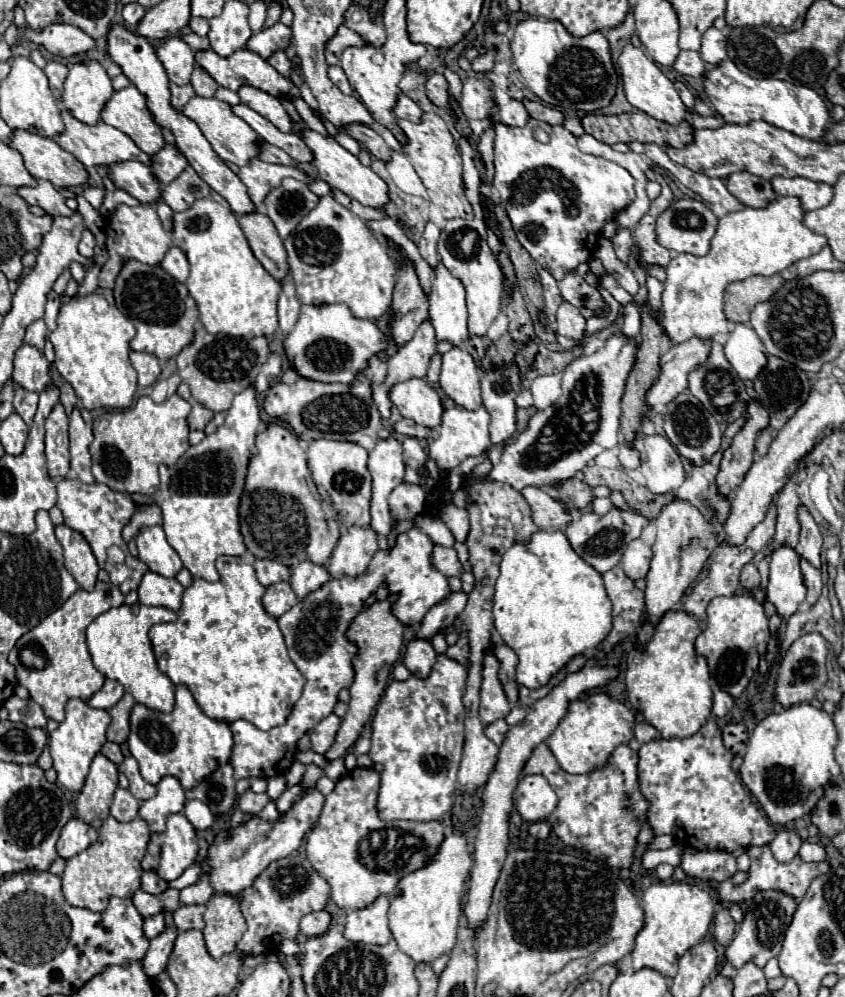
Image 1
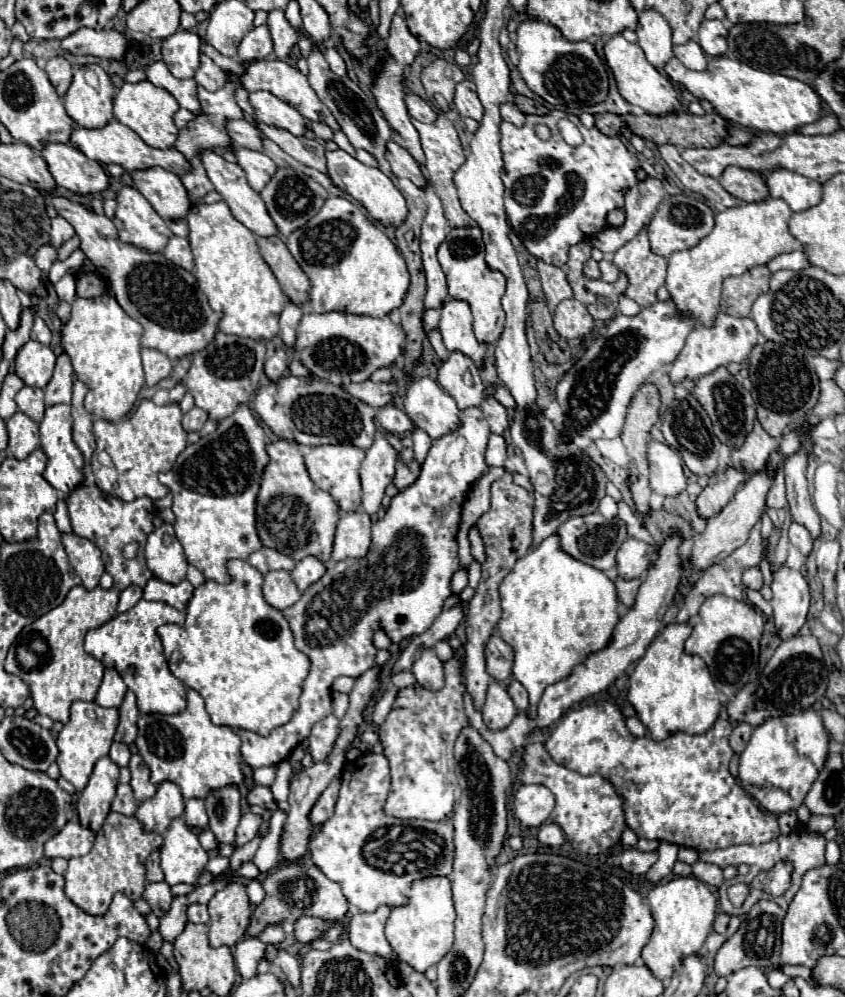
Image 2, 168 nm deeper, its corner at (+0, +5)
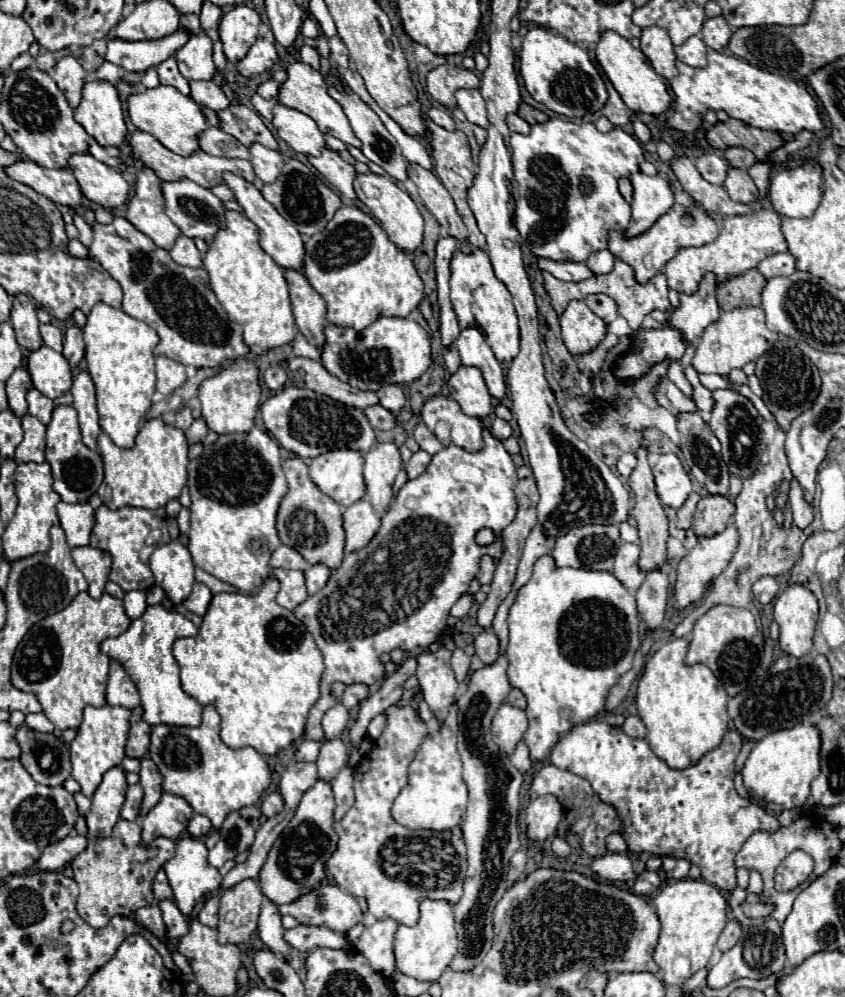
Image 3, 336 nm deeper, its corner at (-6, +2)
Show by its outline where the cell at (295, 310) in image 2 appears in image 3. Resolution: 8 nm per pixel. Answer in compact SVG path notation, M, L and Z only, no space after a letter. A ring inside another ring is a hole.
M297 332L295 340L293 340L293 356L305 356L305 358L319 360L319 350L313 344L309 344L301 332Z

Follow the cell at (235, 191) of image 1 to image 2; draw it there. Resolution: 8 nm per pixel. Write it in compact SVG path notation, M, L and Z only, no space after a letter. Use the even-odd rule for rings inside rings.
M203 149L201 155L203 155L203 165L205 165L205 171L207 171L207 177L211 179L211 183L215 185L215 189L221 193L223 201L229 205L233 217L235 217L239 223L243 223L243 225L245 225L251 233L255 233L257 237L275 237L275 235L279 235L279 229L277 229L277 225L273 223L271 215L267 213L267 207L265 207L261 195L249 187L249 183L247 183L247 179L245 179L245 171L243 171L237 163L229 163L229 161L225 161L223 157L215 155L213 151Z

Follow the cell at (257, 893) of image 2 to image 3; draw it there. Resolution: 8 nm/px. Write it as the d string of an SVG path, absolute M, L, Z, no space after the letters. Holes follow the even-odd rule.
M265 898L259 914L259 938L269 950L273 950L275 954L281 954L287 962L291 962L293 948L289 946L289 942L285 942L283 934L285 934L285 928L281 924L281 916L277 914L277 904Z

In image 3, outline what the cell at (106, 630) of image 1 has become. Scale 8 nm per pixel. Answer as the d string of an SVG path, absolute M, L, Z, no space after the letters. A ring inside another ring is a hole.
M161 604L147 606L141 618L131 620L129 628L119 634L117 638L107 638L101 644L101 652L107 654L111 660L121 662L129 678L139 690L141 706L143 706L143 720L151 726L155 724L171 724L171 726L197 726L201 722L203 706L191 698L179 678L179 664L173 656L173 642L183 636L195 636L197 626L183 616L181 612L171 612Z

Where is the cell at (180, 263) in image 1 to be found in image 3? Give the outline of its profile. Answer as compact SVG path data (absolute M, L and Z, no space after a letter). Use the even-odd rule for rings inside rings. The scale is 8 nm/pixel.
M179 236L169 254L177 264L191 266L191 268L201 268L201 252L197 250L195 242L187 236Z

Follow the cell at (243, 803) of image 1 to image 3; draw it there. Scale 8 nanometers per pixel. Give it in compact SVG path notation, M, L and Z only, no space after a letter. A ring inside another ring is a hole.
M271 792L271 794L267 794L267 796L263 798L263 802L261 802L261 812L263 812L267 818L277 816L281 810L283 810L283 798L281 798L279 792Z

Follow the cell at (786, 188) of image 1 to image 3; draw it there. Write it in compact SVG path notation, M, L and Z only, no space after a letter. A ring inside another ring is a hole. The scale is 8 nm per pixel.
M807 162L797 168L783 168L773 174L769 200L773 208L789 218L811 216L821 202L821 166Z

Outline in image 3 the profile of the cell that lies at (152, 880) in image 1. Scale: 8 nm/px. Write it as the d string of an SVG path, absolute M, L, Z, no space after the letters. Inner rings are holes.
M159 900L157 906L163 912L163 922L167 926L167 938L181 938L189 932L189 922L187 918L179 912L173 900Z

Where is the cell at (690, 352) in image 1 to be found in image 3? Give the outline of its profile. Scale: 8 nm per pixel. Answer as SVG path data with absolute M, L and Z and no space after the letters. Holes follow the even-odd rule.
M737 308L721 312L717 322L711 322L699 338L691 366L699 374L727 376L733 368L743 368L749 362L757 362L775 344L775 334L765 326L763 308Z

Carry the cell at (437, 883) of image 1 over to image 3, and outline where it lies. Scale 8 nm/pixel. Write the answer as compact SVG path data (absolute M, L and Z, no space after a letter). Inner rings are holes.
M423 900L421 916L415 926L399 926L395 934L397 970L417 980L437 980L451 958L457 954L457 932L453 920L453 906L445 900Z

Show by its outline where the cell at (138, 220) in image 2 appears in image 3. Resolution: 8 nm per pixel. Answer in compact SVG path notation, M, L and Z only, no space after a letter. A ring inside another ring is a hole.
M143 168L137 176L135 194L127 202L125 218L163 250L171 250L181 234L163 212L161 180L149 168Z

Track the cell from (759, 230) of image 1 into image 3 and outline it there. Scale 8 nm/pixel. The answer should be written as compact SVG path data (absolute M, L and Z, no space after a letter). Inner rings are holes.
M757 208L757 212L751 212L745 216L725 218L717 240L705 246L697 246L697 248L681 248L677 256L665 264L663 272L667 276L667 286L679 294L681 292L695 294L701 278L707 272L713 272L717 278L717 284L721 284L721 282L727 282L729 278L737 278L745 274L747 270L755 268L761 260L765 260L771 254L787 252L789 246L779 226L781 218L783 216L777 214L773 208Z

